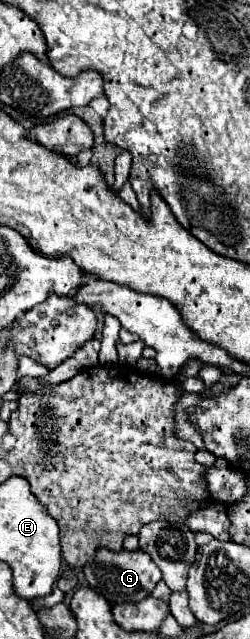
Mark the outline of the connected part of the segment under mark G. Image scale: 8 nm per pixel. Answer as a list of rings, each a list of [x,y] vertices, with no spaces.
[[[99,547],[93,561],[83,567],[85,579],[93,591],[99,591],[109,603],[137,603],[151,595],[161,581],[161,571],[145,551],[109,551]]]

